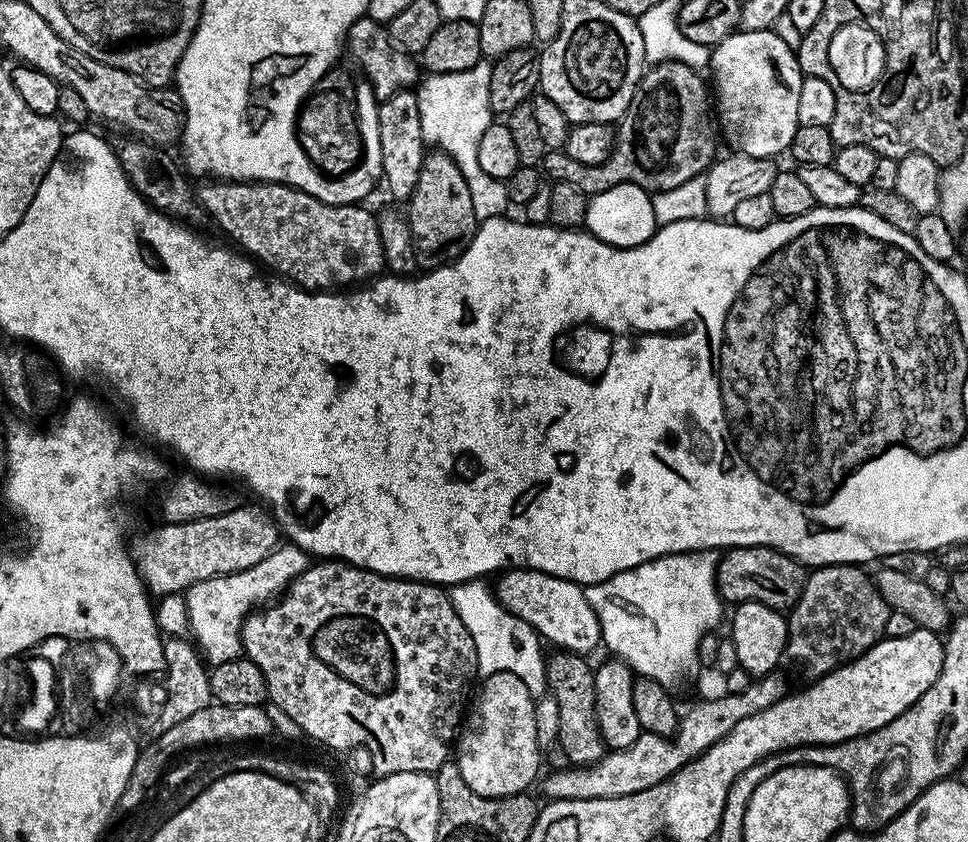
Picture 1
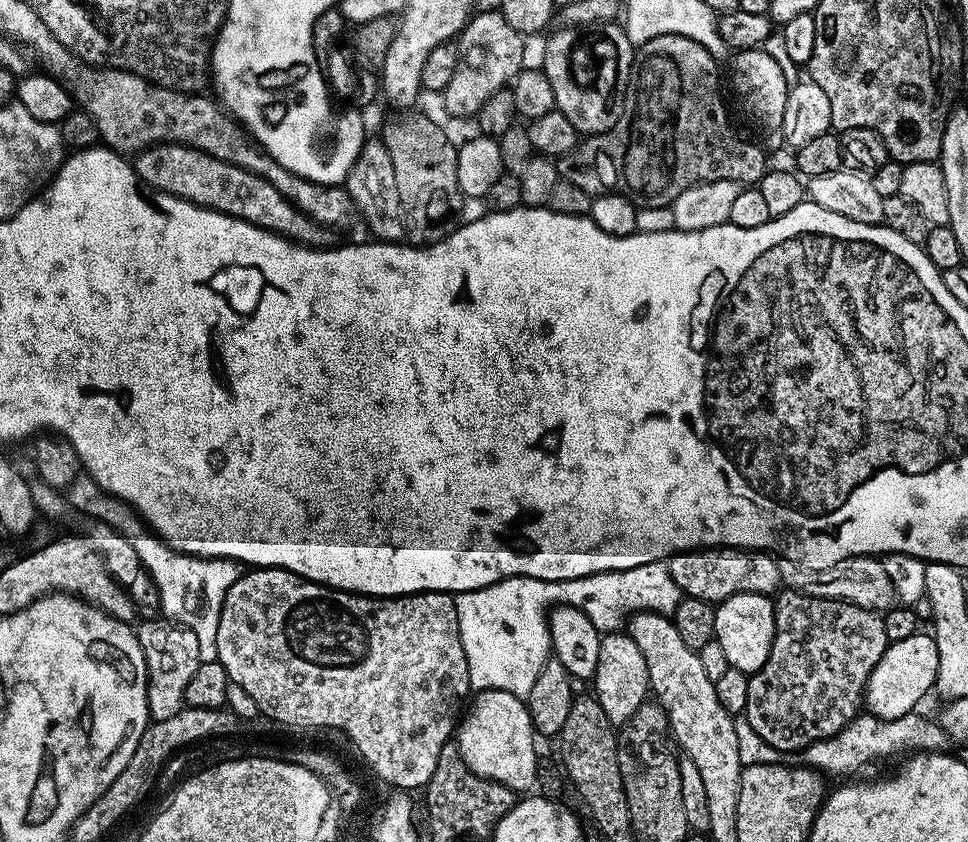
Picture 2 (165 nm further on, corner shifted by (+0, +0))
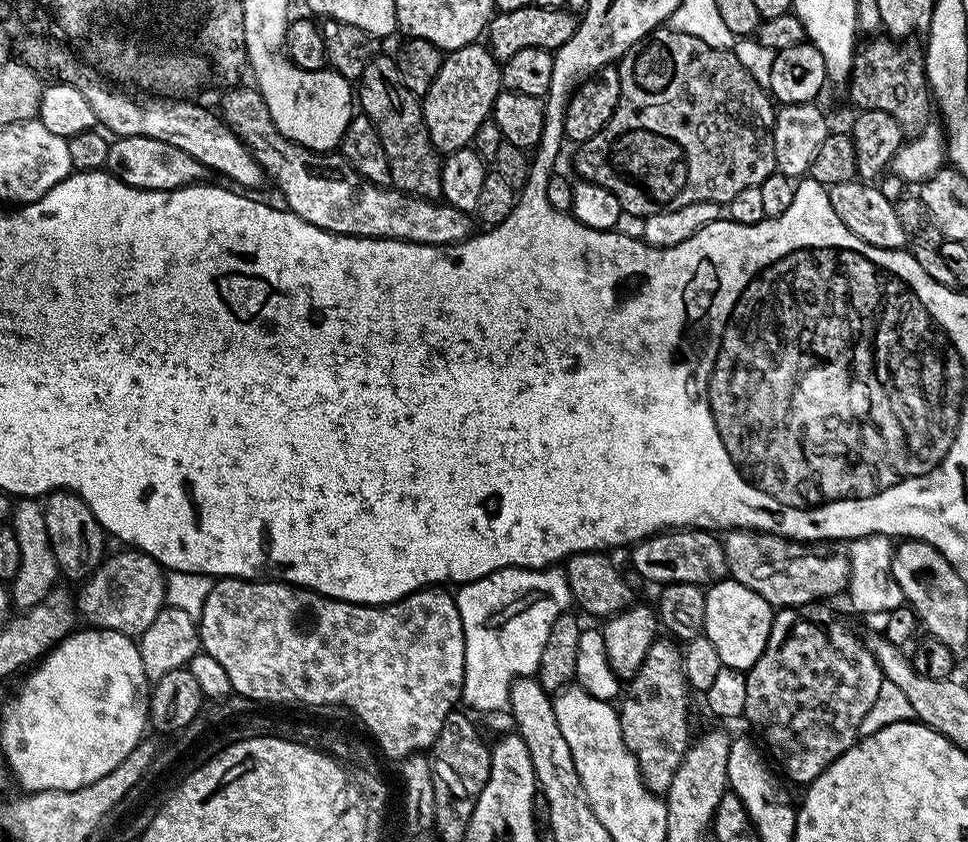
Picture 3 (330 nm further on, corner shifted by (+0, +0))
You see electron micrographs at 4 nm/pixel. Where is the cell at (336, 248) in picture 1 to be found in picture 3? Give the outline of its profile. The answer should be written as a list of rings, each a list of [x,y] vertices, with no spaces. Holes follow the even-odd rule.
[[[121,136],[111,141],[107,171],[130,186],[151,192],[169,192],[188,184],[199,184],[206,176],[198,158],[190,158],[190,154],[178,150],[178,146],[170,146],[170,142],[141,136]]]

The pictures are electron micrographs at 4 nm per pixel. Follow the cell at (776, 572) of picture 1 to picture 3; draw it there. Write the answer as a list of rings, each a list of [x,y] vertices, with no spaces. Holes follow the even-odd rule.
[[[674,528],[661,530],[648,537],[647,540],[639,540],[631,549],[632,564],[636,572],[644,580],[649,580],[655,586],[663,586],[672,583],[692,583],[701,586],[711,586],[728,576],[728,563],[724,557],[724,546],[721,537],[715,531],[706,528]]]

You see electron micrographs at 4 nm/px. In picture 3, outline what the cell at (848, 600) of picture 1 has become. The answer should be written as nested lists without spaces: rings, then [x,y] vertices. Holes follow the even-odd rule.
[[[828,606],[782,608],[773,615],[766,650],[754,667],[746,672],[745,721],[756,727],[755,735],[768,743],[767,751],[780,759],[783,775],[796,784],[807,786],[819,778],[846,750],[861,739],[859,727],[877,701],[884,675],[863,639],[855,636]]]

